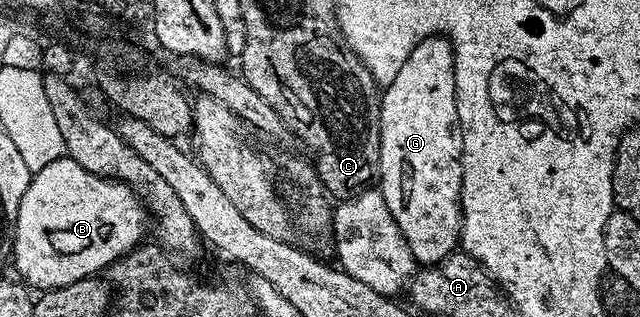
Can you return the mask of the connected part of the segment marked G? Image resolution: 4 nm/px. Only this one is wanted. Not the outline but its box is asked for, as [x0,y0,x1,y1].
[380,35,462,264]

